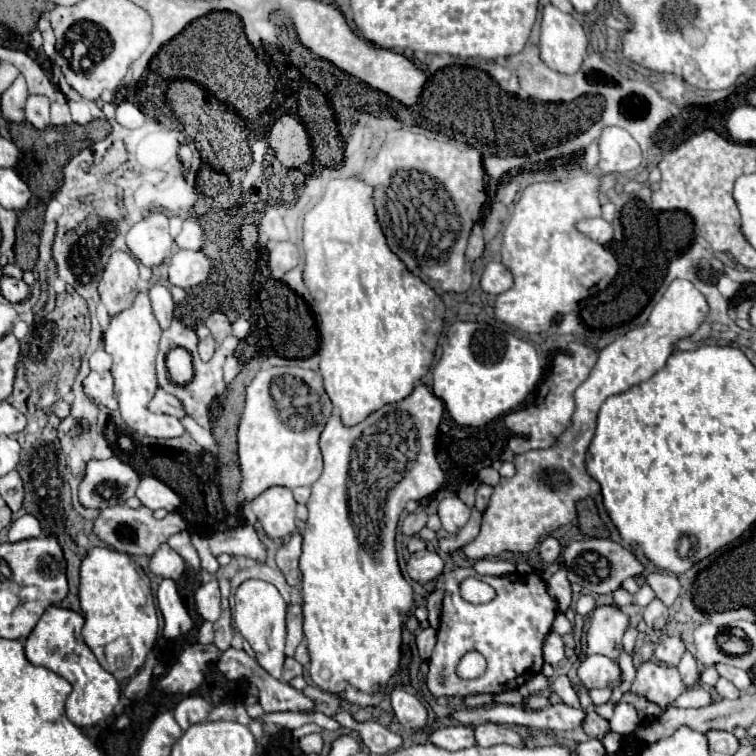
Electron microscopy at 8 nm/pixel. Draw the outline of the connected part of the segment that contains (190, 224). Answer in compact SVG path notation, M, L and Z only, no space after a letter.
M186 219L180 235L176 237L178 247L182 249L200 249L202 247L202 227L196 219Z

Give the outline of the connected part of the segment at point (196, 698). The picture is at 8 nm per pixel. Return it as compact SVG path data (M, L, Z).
M190 695L190 697L184 697L176 709L174 709L174 719L176 723L180 725L180 729L188 729L188 725L194 725L196 721L206 721L208 715L212 711L212 705L202 699L200 695Z

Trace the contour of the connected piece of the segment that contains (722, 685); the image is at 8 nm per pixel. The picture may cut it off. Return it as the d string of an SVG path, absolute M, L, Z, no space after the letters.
M720 677L714 687L716 687L718 695L724 697L724 699L736 699L736 697L740 697L740 691L728 679L724 679L724 677Z

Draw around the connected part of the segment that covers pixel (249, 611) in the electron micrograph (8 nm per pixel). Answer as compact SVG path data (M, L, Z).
M248 579L236 589L236 611L234 621L242 637L250 643L256 653L256 661L276 679L280 679L284 665L284 641L286 641L286 603L278 589L266 581Z

